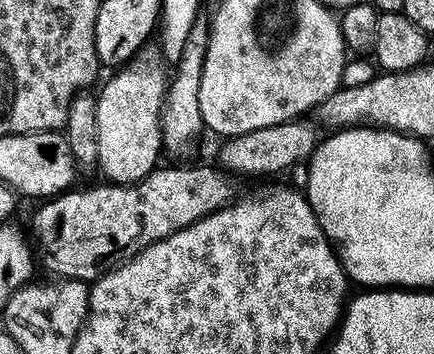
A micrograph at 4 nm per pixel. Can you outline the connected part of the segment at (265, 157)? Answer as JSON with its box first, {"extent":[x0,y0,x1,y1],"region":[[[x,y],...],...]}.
{"extent":[218,119,321,178],"region":[[[307,119],[282,121],[280,125],[257,127],[257,131],[245,131],[240,137],[226,138],[219,149],[218,168],[239,178],[271,177],[274,173],[283,173],[286,169],[293,168],[294,165],[302,166],[314,153],[316,145],[321,140],[320,134],[315,134],[316,126],[308,121]]]}

